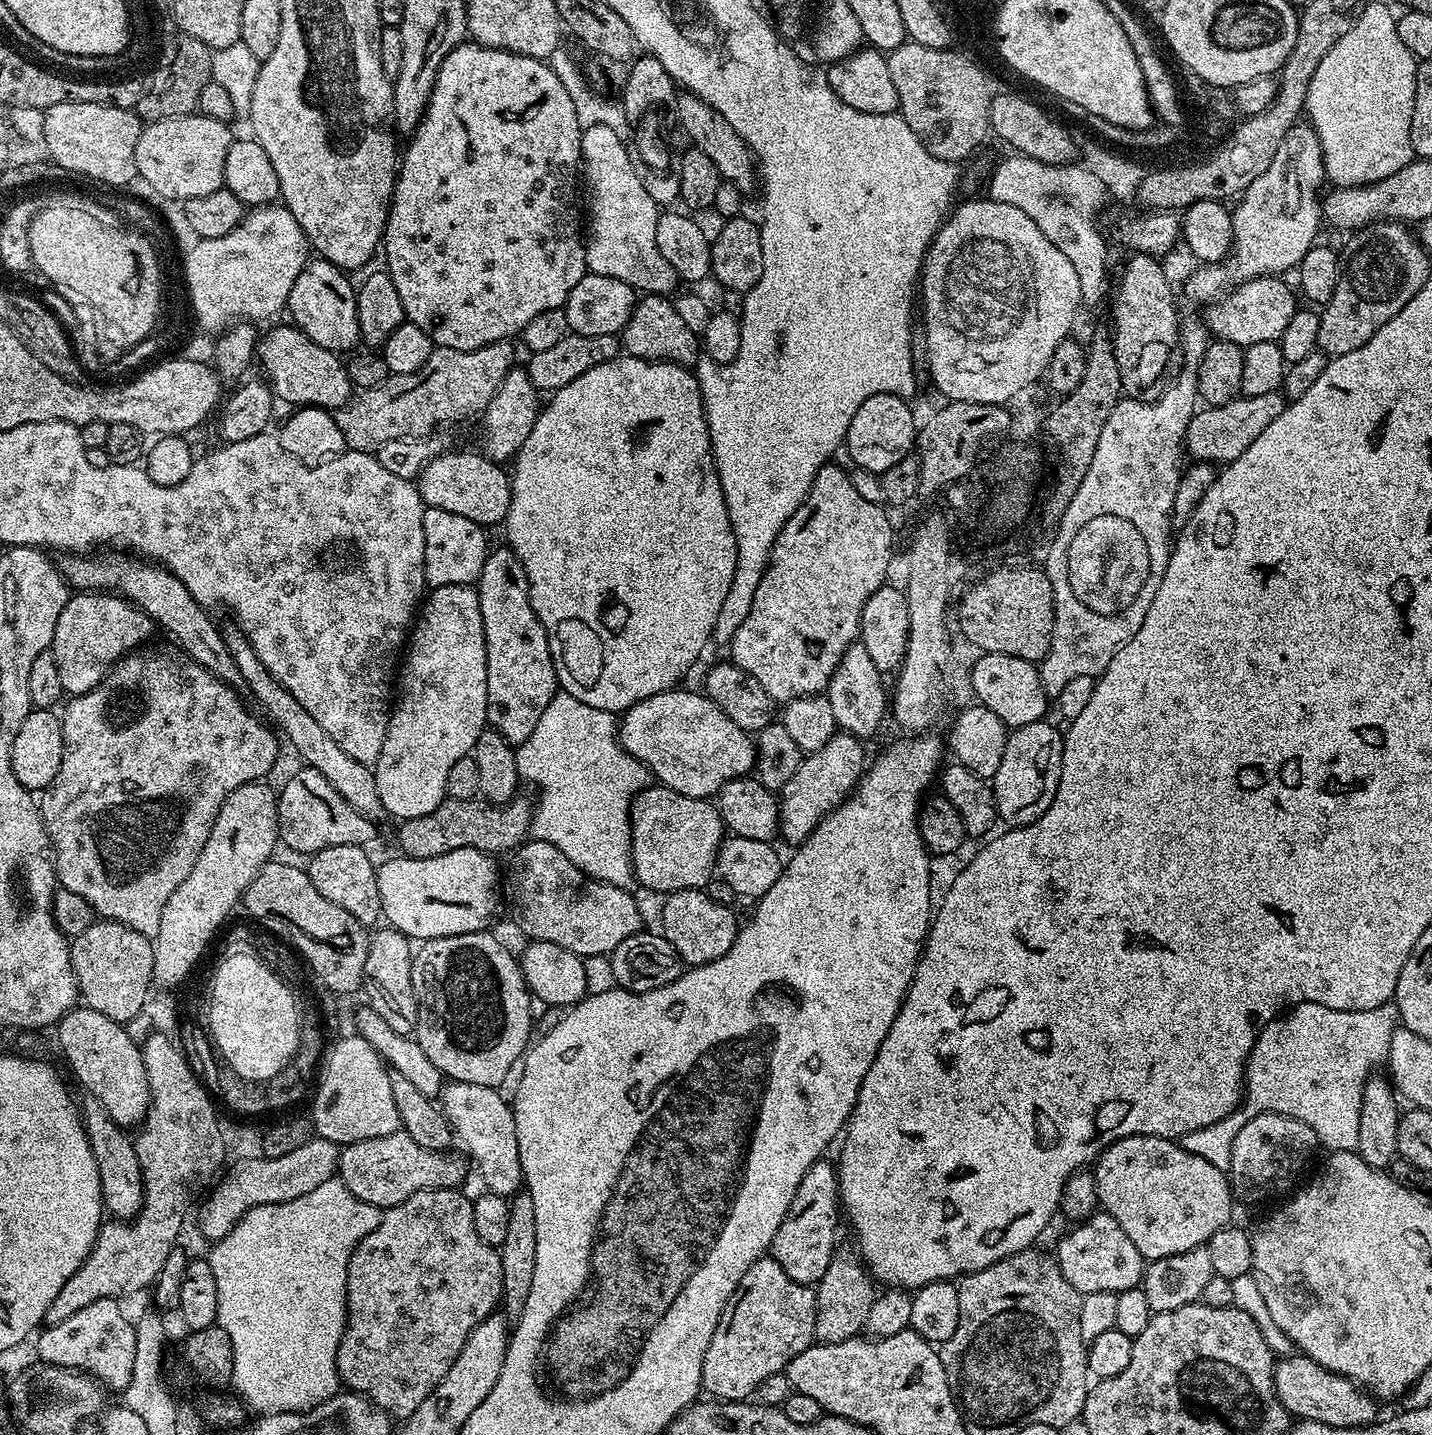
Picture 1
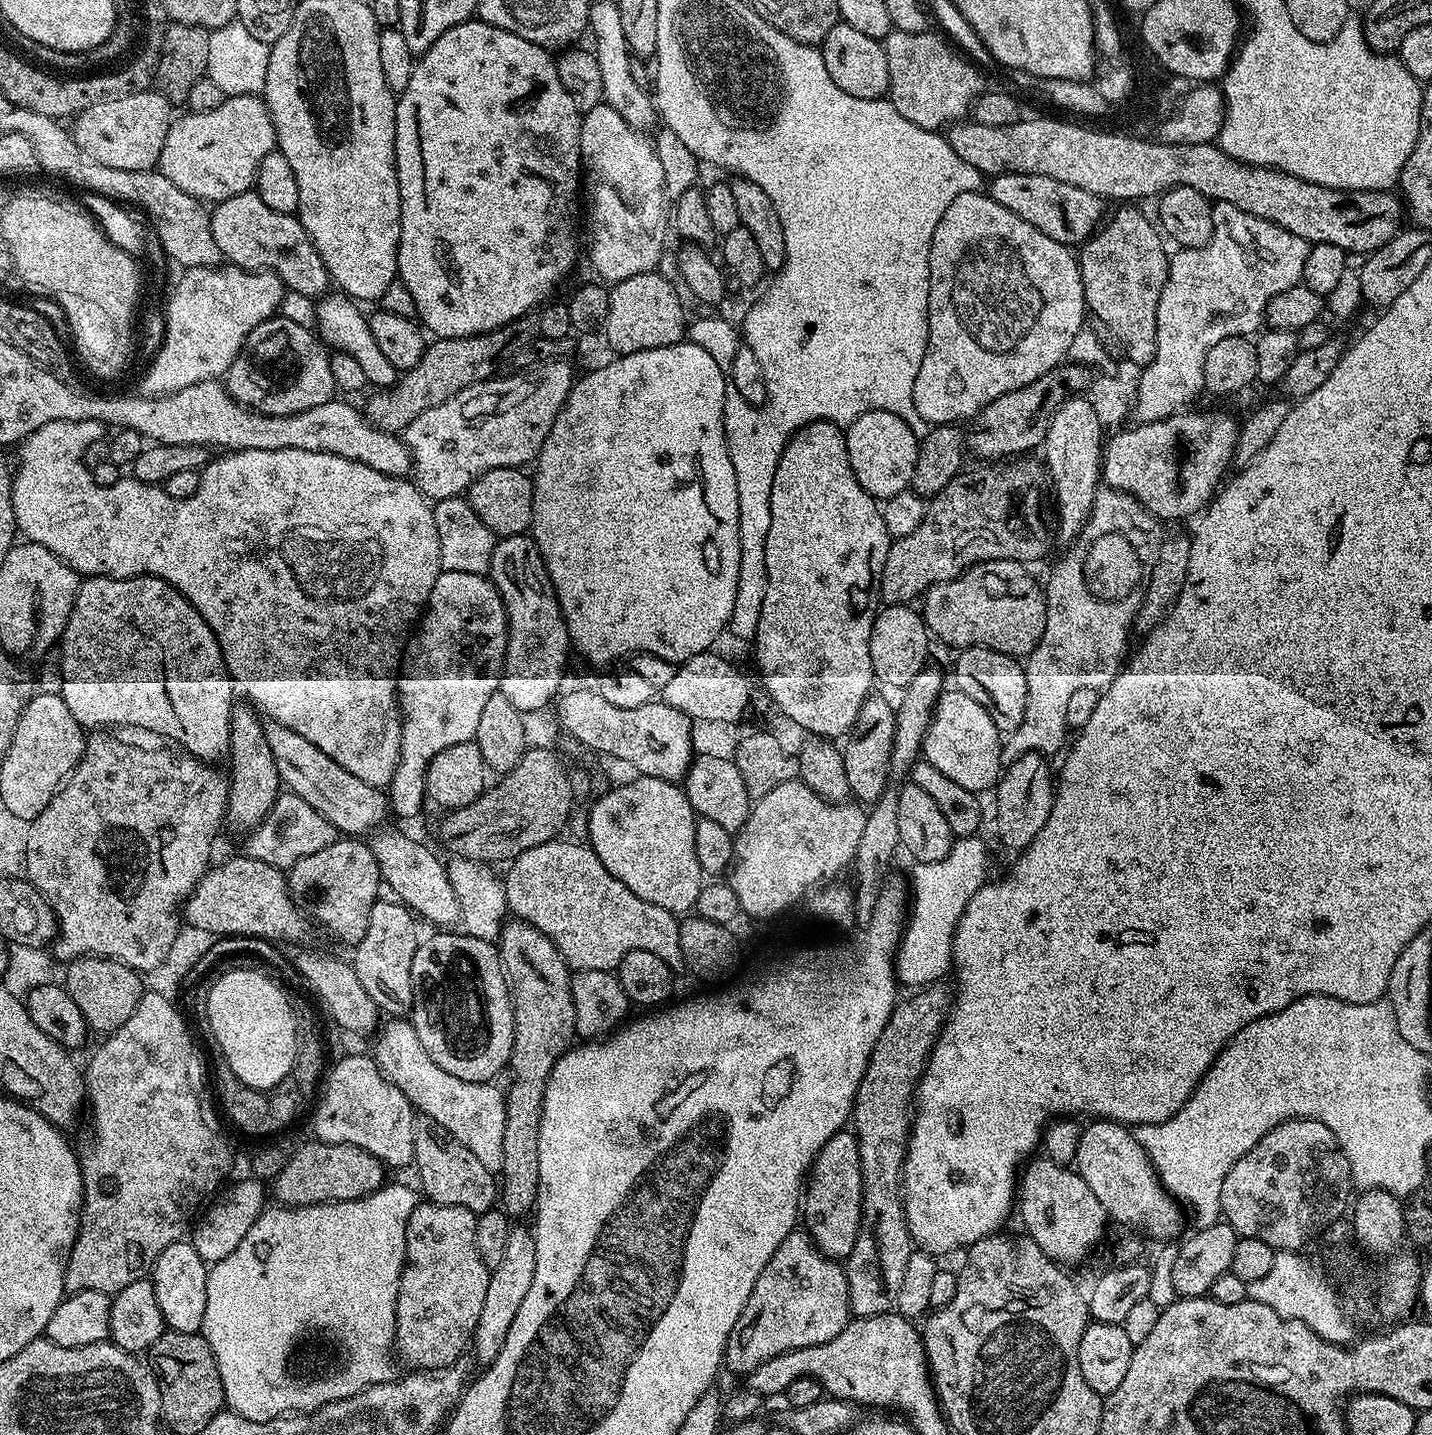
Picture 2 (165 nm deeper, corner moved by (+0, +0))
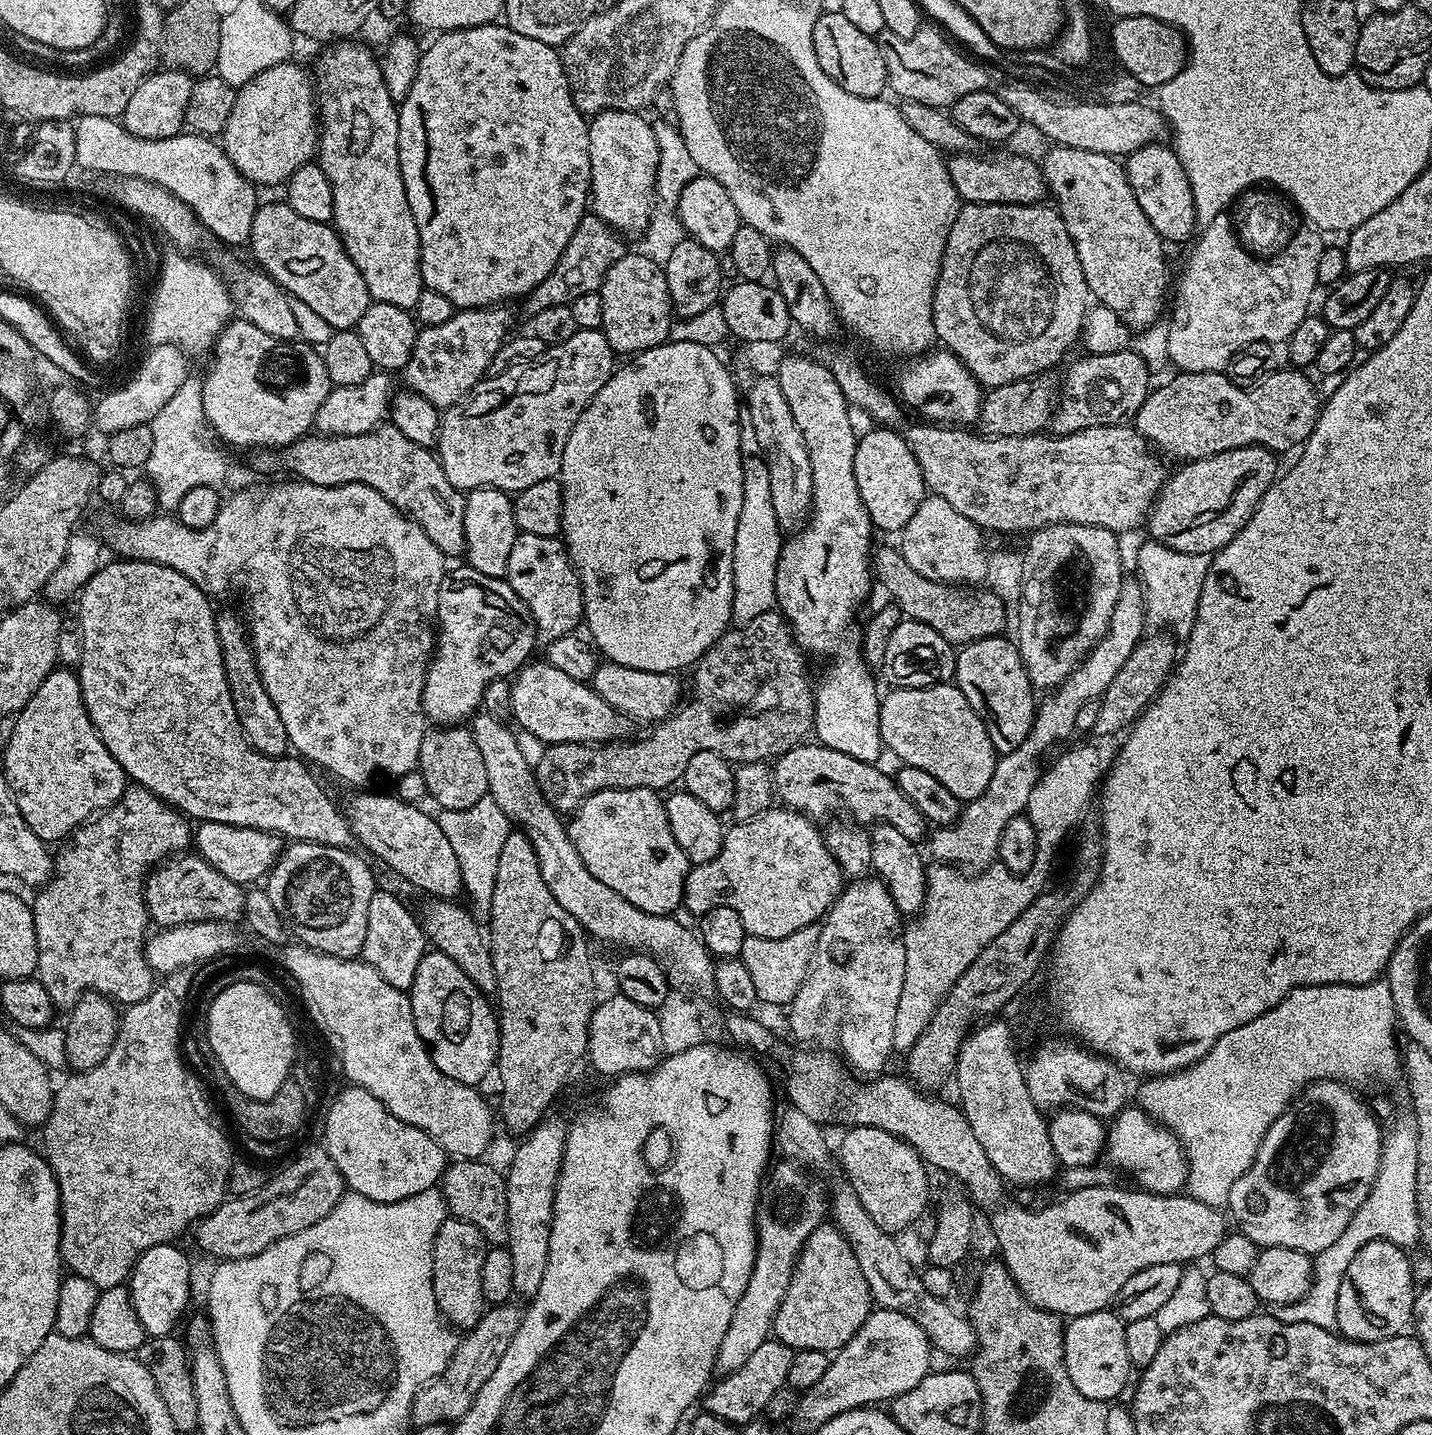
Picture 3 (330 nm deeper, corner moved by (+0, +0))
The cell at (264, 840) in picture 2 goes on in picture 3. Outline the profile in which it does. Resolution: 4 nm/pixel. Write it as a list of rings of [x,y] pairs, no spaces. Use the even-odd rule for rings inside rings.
[[[203,821],[194,832],[194,848],[199,856],[218,874],[226,874],[230,882],[252,886],[263,881],[276,865],[282,851],[281,837],[273,832],[246,826],[230,826],[226,822]]]

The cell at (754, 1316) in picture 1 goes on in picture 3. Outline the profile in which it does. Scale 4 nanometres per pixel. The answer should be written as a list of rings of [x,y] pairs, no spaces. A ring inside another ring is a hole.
[[[825,1222],[810,1234],[796,1259],[790,1286],[778,1306],[772,1330],[775,1339],[793,1350],[805,1348],[835,1354],[854,1338],[873,1308],[872,1291],[850,1242],[831,1223]]]

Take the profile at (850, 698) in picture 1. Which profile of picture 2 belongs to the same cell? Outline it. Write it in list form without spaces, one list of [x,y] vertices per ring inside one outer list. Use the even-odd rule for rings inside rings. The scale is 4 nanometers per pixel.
[[[869,695],[862,710],[858,710],[856,724],[846,740],[848,745],[843,745],[842,748],[848,791],[864,806],[875,805],[876,801],[882,798],[882,794],[890,786],[888,776],[890,777],[892,769],[896,709],[891,703],[888,705],[882,697],[876,695]]]

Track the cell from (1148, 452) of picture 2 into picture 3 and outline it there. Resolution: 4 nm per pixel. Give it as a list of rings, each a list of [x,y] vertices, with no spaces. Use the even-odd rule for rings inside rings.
[[[1123,423],[1094,426],[1069,436],[971,436],[968,433],[971,431],[955,427],[912,424],[903,429],[902,435],[914,458],[918,458],[927,491],[950,502],[959,514],[988,532],[1031,534],[1038,528],[1047,528],[1049,524],[1089,524],[1125,534],[1147,521],[1166,481],[1165,461],[1135,427],[1124,428]]]

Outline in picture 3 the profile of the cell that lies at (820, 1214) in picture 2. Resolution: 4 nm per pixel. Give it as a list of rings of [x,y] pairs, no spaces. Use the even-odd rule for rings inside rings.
[[[852,1126],[840,1140],[840,1152],[838,1148],[838,1168],[841,1168],[843,1179],[858,1194],[858,1202],[866,1206],[866,1214],[882,1226],[882,1230],[893,1234],[900,1234],[903,1228],[908,1228],[917,1223],[925,1215],[928,1208],[928,1172],[929,1165],[924,1163],[918,1150],[907,1144],[900,1136],[890,1134],[881,1128],[874,1126]]]

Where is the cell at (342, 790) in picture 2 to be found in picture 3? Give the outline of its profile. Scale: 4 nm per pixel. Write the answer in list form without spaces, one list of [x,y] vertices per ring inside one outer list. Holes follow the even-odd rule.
[[[376,790],[357,791],[356,797],[346,807],[348,825],[355,843],[361,844],[369,857],[377,856],[406,883],[429,892],[429,897],[452,900],[458,897],[456,895],[461,895],[458,860],[435,815],[423,812],[396,796],[383,796],[380,792],[372,791]]]

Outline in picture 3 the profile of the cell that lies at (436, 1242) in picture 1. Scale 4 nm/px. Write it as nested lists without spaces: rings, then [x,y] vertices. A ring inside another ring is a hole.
[[[449,1218],[438,1230],[432,1251],[432,1285],[441,1317],[457,1330],[474,1327],[486,1311],[482,1294],[482,1262],[486,1251],[483,1234],[470,1222]]]

